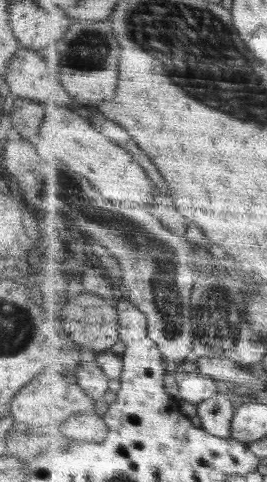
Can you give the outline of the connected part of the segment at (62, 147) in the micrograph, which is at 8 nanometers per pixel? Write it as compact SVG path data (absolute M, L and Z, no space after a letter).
M47 107L35 147L39 156L50 164L69 166L87 177L109 200L129 202L131 206L151 206L155 202L153 180L133 153L113 142L109 135L95 128L90 119L80 116L75 108Z

